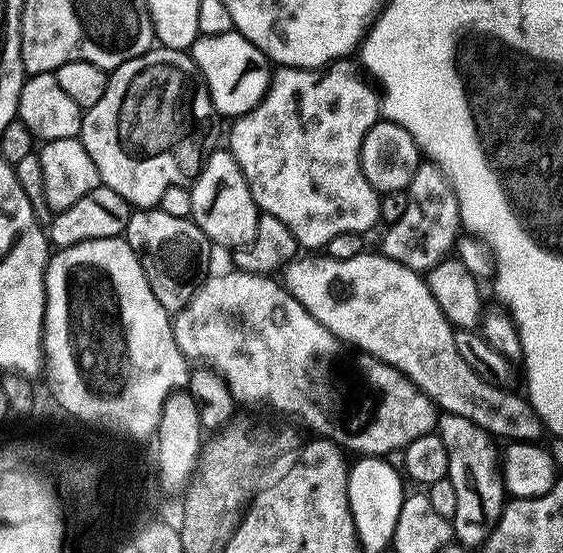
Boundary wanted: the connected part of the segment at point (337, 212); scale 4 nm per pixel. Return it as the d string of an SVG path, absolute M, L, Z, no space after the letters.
M337 60L327 68L301 68L298 66L285 66L277 69L273 73L272 81L268 84L268 90L264 93L264 98L256 107L248 114L239 115L235 119L236 122L232 126L232 131L228 134L227 149L231 150L236 162L242 168L244 178L248 181L248 187L252 193L253 200L256 201L257 207L263 213L270 216L278 216L278 220L282 220L282 224L286 224L286 228L290 228L290 232L294 232L297 243L301 247L309 246L309 251L316 252L319 248L327 247L330 240L334 240L334 236L338 236L342 232L354 232L355 234L364 234L372 225L380 222L380 200L381 195L376 193L376 189L370 184L370 180L366 180L366 176L362 172L362 164L360 163L360 149L362 148L362 140L366 136L366 132L378 120L378 94L375 89L371 90L362 79L356 75L356 70L352 66L347 66L347 61Z

